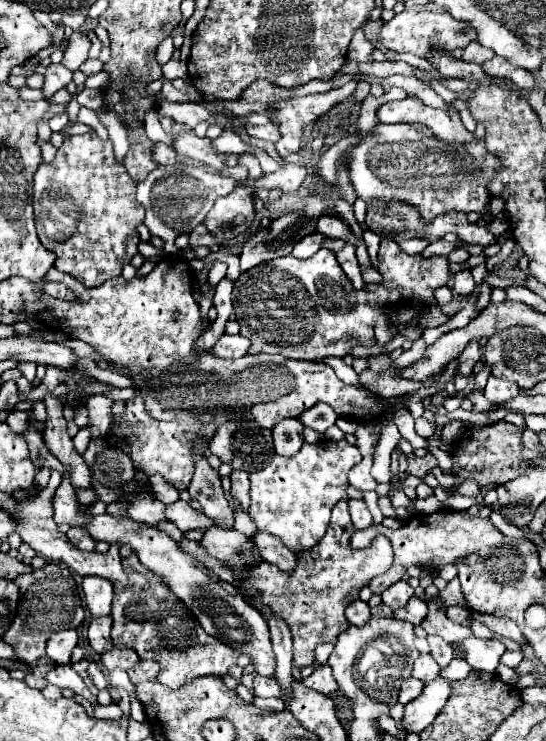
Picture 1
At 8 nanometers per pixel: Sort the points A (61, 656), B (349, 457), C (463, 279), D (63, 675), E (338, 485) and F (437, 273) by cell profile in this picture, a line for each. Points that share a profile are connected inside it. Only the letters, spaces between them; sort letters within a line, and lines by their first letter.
A
B E
C
D
F

